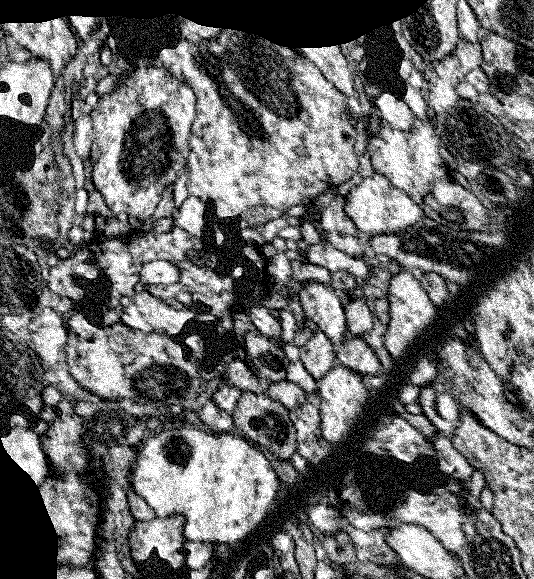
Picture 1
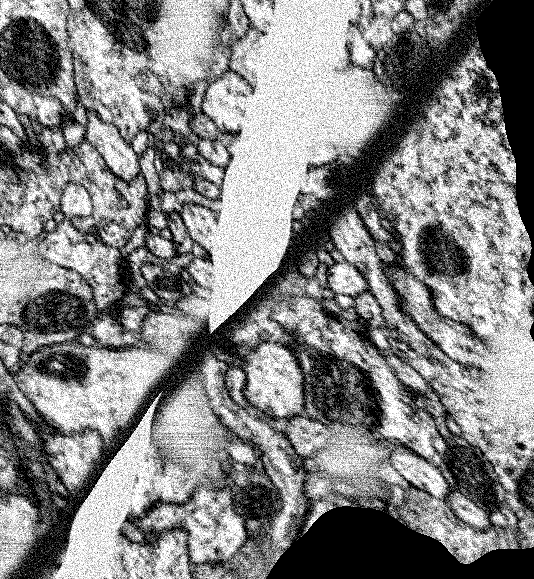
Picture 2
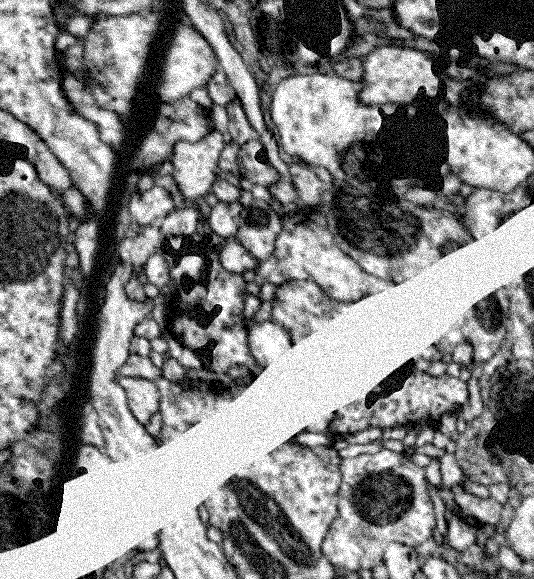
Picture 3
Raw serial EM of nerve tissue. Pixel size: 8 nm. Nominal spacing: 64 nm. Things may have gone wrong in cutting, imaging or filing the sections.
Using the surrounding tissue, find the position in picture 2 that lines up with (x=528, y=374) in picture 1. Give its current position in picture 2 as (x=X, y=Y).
(x=453, y=281)

